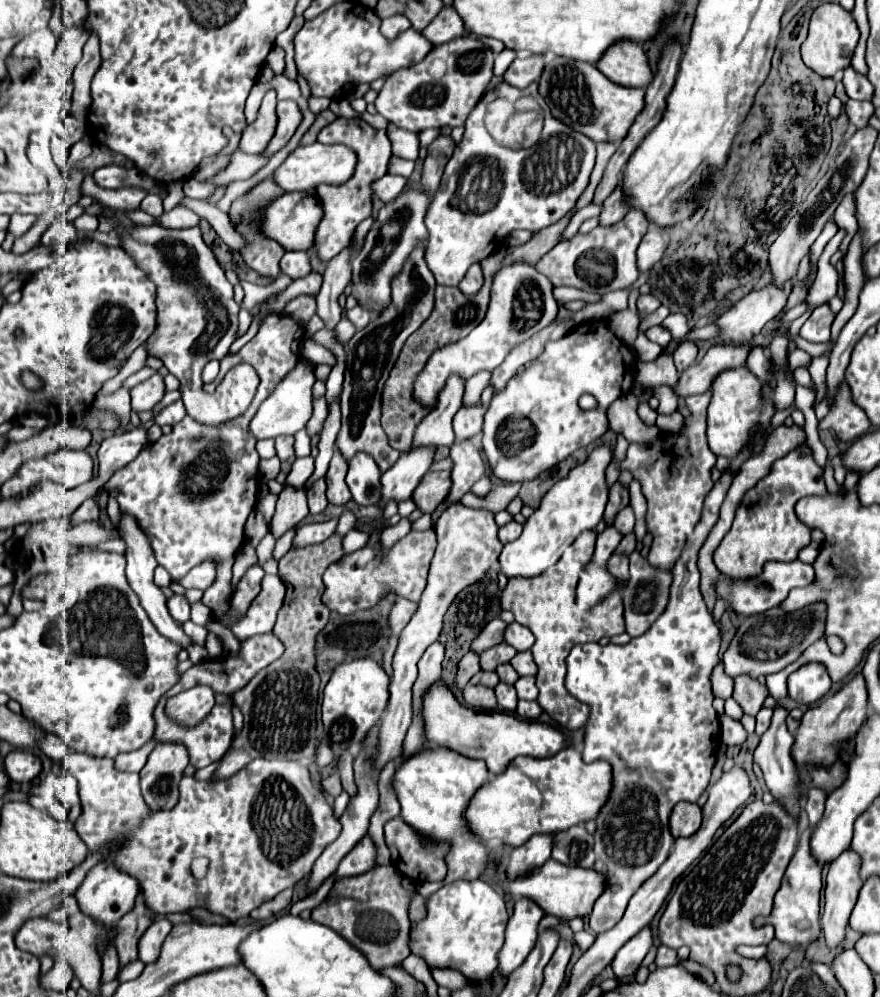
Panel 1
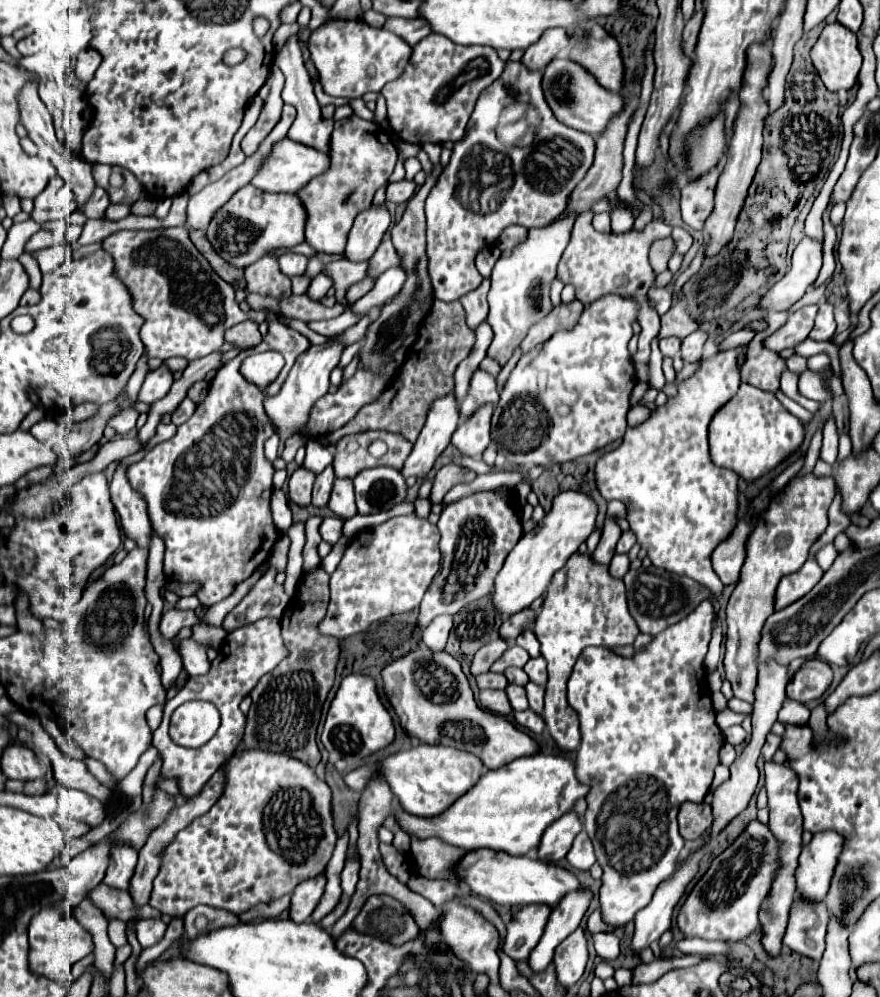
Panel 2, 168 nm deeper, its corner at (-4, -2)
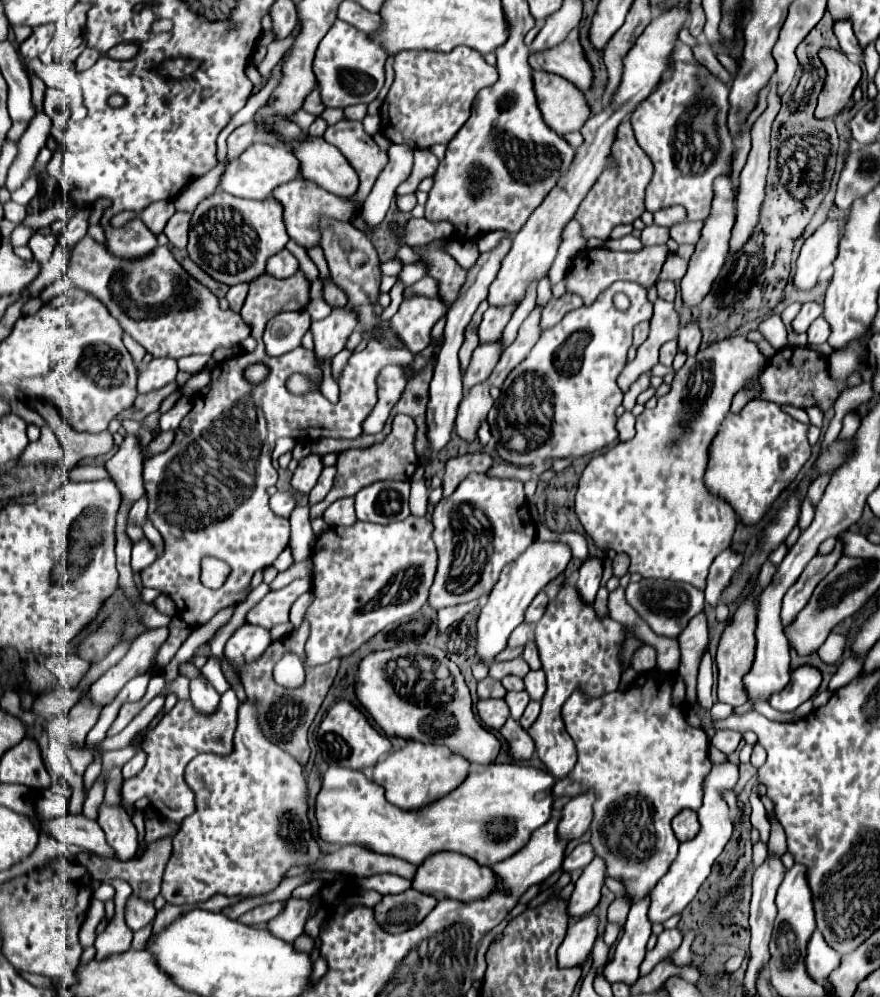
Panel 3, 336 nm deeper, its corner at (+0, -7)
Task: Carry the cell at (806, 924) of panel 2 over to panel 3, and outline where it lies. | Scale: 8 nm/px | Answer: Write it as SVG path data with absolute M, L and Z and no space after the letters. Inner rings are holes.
M815 931L809 941L809 947L807 947L805 963L807 963L809 975L813 975L815 981L825 981L829 977L829 973L839 967L841 955L837 955L837 951L833 951L825 943L823 935L819 931Z

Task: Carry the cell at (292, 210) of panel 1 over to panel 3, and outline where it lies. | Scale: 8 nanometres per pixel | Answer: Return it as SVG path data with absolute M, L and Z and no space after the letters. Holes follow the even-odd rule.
M215 191L191 213L187 253L189 259L215 281L237 285L265 273L267 259L281 251L287 241L289 235L283 225L283 207L275 199L251 201Z

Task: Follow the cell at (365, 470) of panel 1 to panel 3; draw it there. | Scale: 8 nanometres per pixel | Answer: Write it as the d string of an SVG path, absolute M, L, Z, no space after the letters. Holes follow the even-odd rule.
M377 481L363 487L355 495L355 511L359 521L379 525L403 521L409 515L409 483L407 481Z

